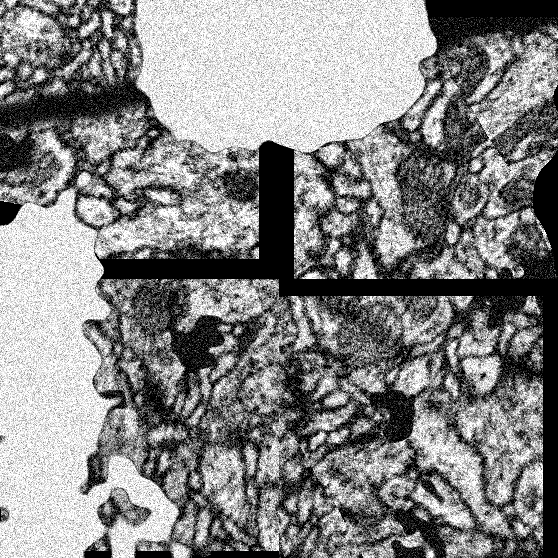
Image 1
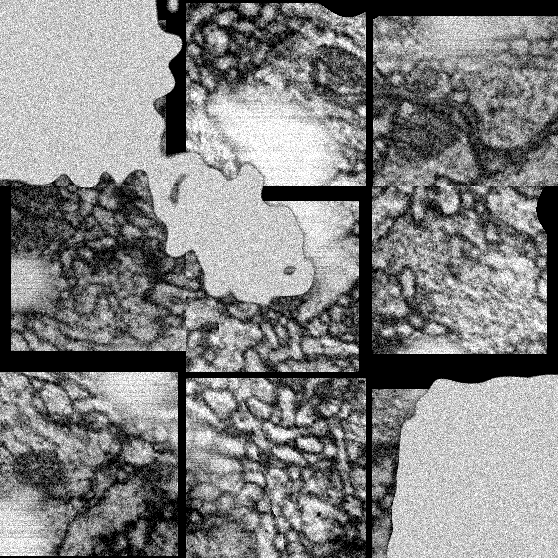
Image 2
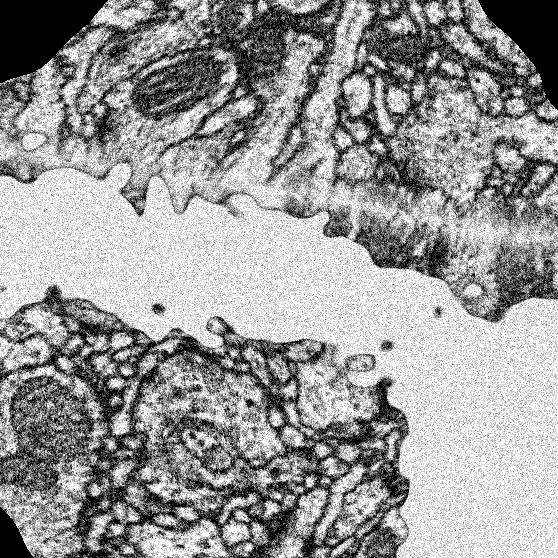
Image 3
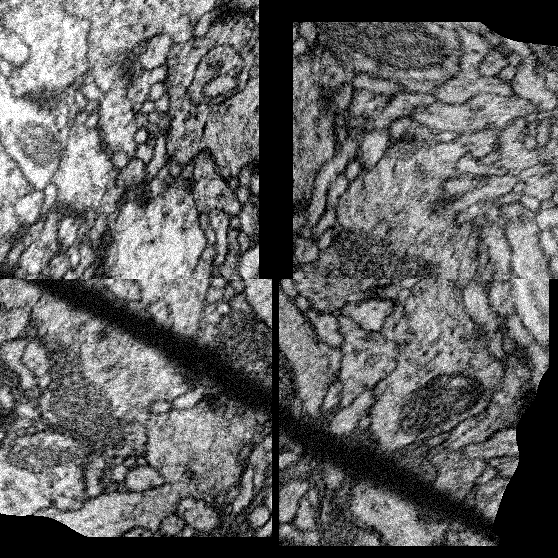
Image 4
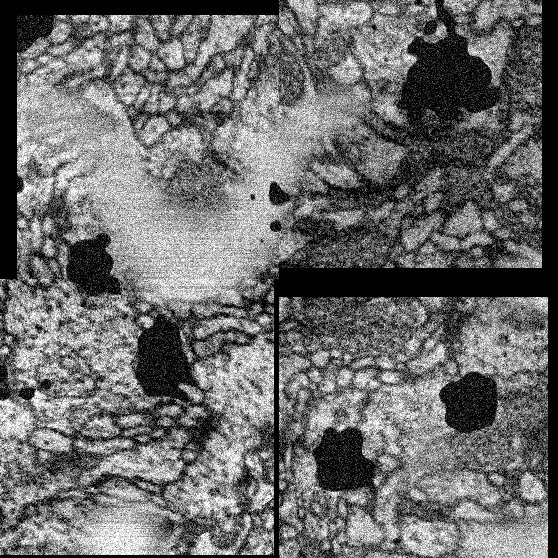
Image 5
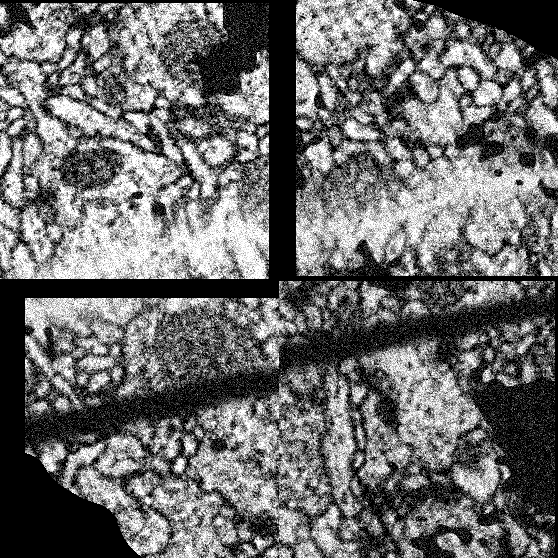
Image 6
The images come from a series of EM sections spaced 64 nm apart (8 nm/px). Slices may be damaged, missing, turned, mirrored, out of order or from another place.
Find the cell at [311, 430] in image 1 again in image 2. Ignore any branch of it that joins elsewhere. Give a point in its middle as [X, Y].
[105, 218]

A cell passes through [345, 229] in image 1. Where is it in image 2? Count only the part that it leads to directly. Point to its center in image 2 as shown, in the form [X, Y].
[447, 199]

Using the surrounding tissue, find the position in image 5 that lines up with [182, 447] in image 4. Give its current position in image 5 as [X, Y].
[496, 355]

